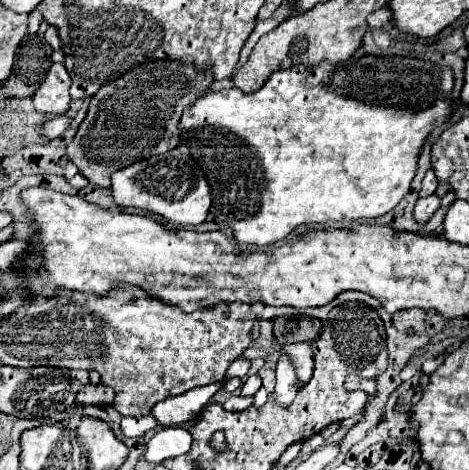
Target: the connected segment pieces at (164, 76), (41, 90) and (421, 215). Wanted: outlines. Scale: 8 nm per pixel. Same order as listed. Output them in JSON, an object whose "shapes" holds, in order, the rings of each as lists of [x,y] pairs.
{"shapes":[[[[150,61],[130,69],[128,73],[120,75],[116,81],[106,83],[100,91],[92,97],[88,115],[78,127],[78,133],[66,147],[68,159],[78,167],[80,175],[84,175],[94,187],[110,187],[110,175],[118,169],[128,167],[134,161],[148,159],[162,155],[178,145],[178,121],[182,111],[194,103],[194,99],[210,89],[212,75],[198,73],[194,67],[184,65],[180,61]]],[[[54,63],[46,75],[46,81],[32,95],[34,107],[38,111],[50,113],[50,115],[66,113],[68,105],[70,105],[68,89],[70,89],[70,75],[68,75],[64,63]]],[[[430,195],[430,197],[422,197],[418,199],[416,207],[414,207],[414,217],[418,223],[426,223],[432,213],[440,207],[440,197],[438,195]]]]}

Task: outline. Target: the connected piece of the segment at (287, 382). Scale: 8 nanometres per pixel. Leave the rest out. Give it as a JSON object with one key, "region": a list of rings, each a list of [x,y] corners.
{"region":[[[280,355],[276,363],[276,395],[282,405],[288,405],[294,399],[294,393],[300,389],[300,379],[290,355]]]}

